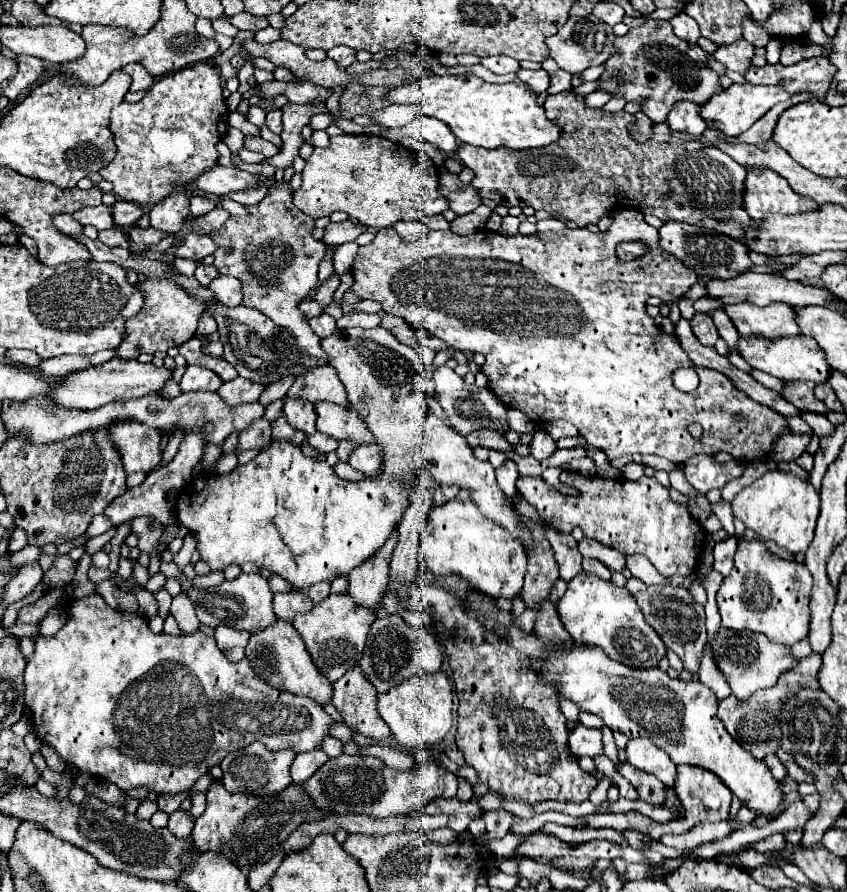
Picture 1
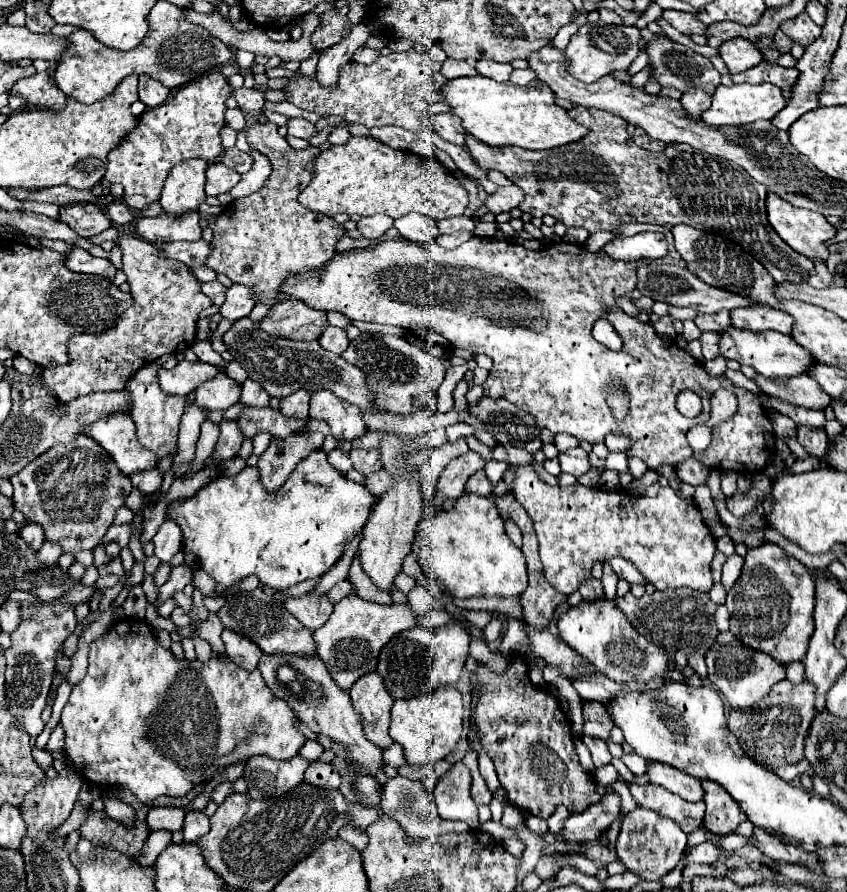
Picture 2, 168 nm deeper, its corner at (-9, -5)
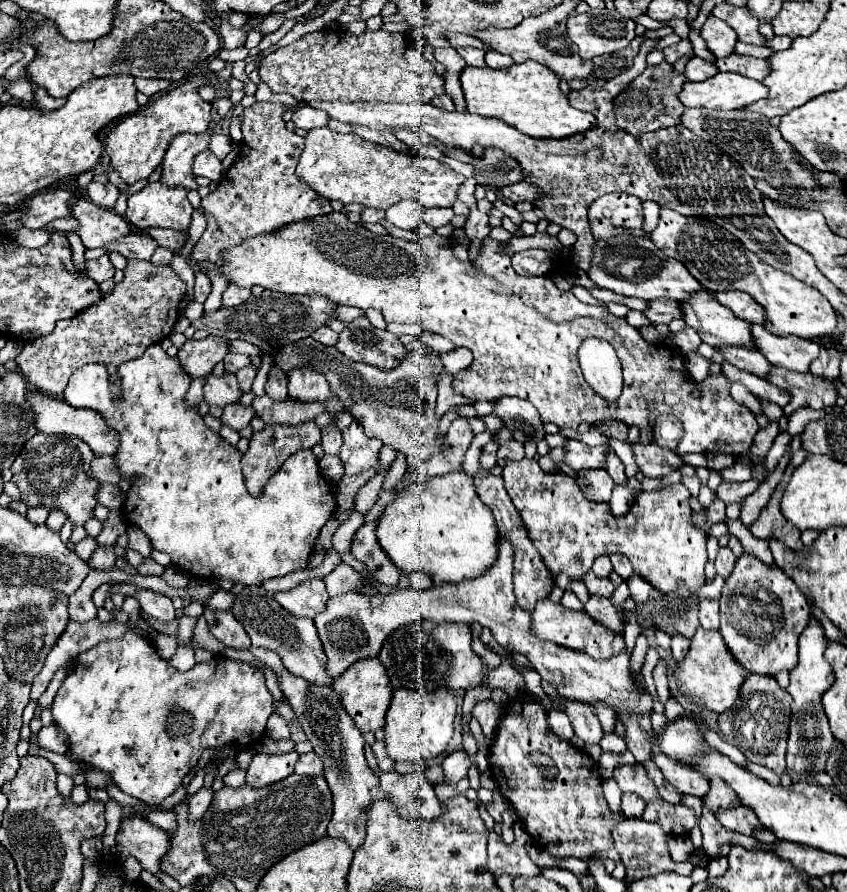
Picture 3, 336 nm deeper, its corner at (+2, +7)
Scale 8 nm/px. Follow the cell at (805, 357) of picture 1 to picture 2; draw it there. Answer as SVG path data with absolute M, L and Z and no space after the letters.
M729 328L727 332L721 334L721 354L725 358L737 360L739 364L747 364L747 366L755 368L761 376L771 378L771 380L785 380L785 378L809 374L809 370L817 364L813 354L809 354L807 348L801 348L793 340L793 336L773 332L773 330L747 332L747 330L739 330L739 328Z

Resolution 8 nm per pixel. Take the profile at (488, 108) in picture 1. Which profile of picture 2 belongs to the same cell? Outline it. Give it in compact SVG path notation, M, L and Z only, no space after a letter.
M481 74L473 78L447 80L441 86L443 104L451 106L451 114L461 118L461 126L479 142L491 148L519 146L527 150L547 150L569 142L575 142L587 134L587 128L569 118L565 108L555 104L555 94L547 86L535 80L527 86L515 86L511 82L495 82Z

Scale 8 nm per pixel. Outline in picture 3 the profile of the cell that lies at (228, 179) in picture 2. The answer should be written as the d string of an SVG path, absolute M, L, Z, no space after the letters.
M204 150L200 154L194 156L194 162L192 162L192 172L196 176L206 176L214 182L218 182L222 178L222 162L214 156L212 150Z

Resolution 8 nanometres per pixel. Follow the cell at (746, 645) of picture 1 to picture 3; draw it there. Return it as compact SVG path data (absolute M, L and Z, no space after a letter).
M704 628L696 630L688 654L680 662L676 662L674 672L676 672L680 694L688 702L694 702L700 708L706 708L716 714L722 714L734 706L738 698L738 688L744 682L744 676L748 674L744 672L744 668L740 668L740 664L736 664L736 660L732 660L732 654L728 652L720 632L712 632Z

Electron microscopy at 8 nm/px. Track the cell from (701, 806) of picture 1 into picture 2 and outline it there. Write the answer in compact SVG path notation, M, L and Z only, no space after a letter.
M701 780L705 796L703 802L707 806L703 826L715 834L729 834L733 832L741 822L747 820L743 816L739 804L729 796L725 788L715 784L713 780Z

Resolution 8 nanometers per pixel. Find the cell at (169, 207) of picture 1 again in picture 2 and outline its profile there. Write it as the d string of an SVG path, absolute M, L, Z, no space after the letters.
M187 160L187 164L179 164L175 166L165 184L163 184L163 190L161 190L161 206L167 214L175 216L175 218L181 218L185 216L187 212L193 212L197 210L203 202L205 202L205 170L207 170L209 164L203 164L201 160Z

